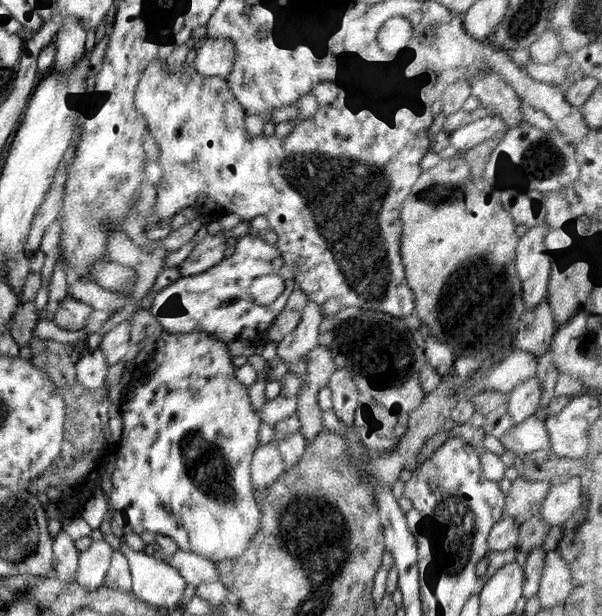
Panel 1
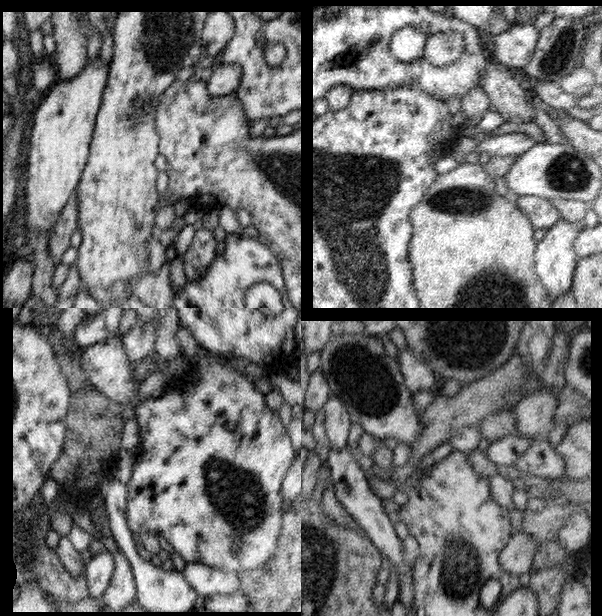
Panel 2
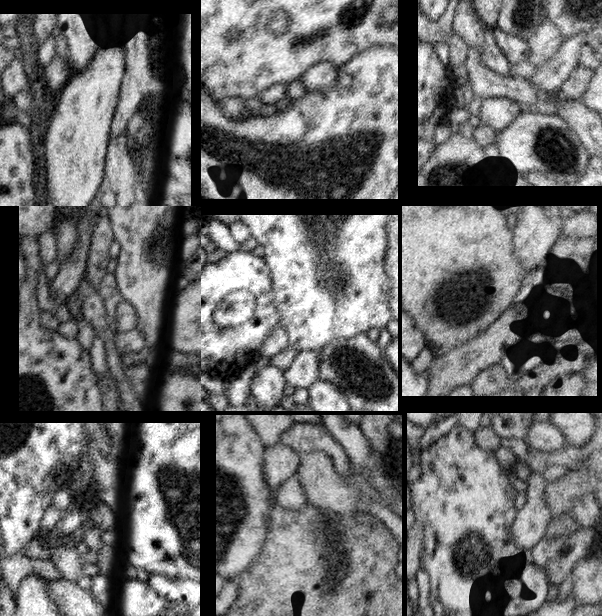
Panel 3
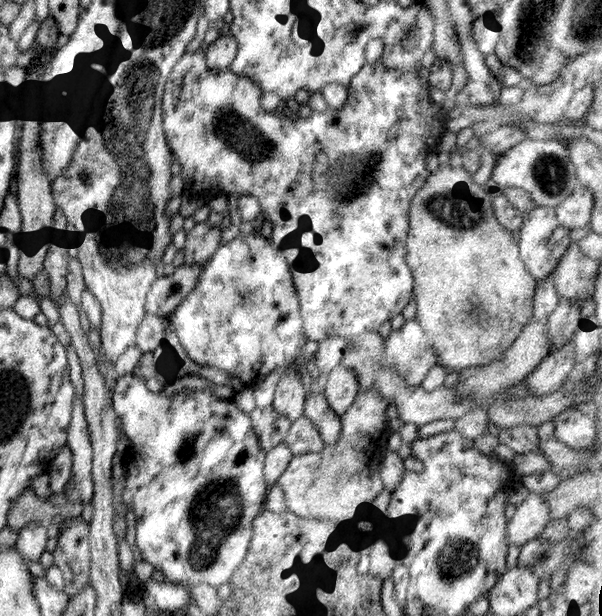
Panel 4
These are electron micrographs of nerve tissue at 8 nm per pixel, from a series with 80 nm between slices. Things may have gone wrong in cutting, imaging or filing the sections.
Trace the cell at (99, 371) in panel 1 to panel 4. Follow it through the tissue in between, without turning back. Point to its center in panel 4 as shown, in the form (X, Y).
(196, 480)

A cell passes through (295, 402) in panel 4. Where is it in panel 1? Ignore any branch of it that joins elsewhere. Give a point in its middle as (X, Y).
(305, 339)

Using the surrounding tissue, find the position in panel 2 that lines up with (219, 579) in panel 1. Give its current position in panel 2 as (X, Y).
(232, 585)

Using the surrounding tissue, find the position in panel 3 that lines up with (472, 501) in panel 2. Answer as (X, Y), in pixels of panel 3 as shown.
(477, 474)

